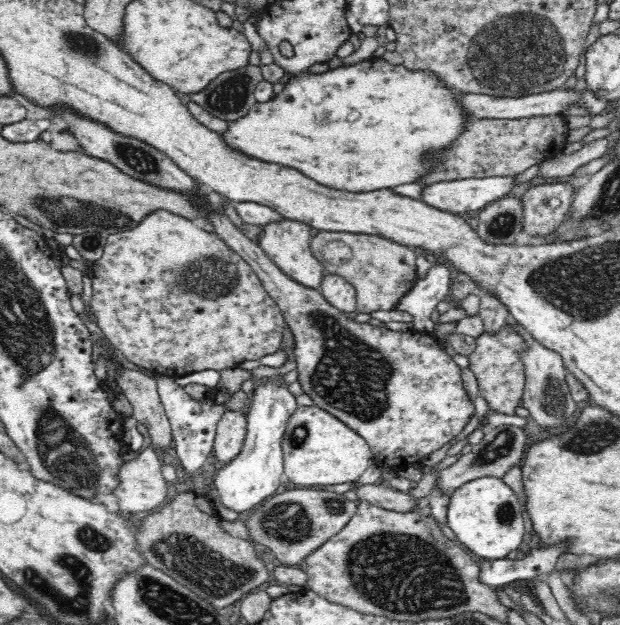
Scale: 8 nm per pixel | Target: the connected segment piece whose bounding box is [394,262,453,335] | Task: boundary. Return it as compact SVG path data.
M446 262L432 264L426 278L418 279L414 288L400 298L395 310L404 310L412 314L414 330L428 335L433 335L435 323L432 321L432 312L438 302L444 300L444 296L450 290L452 280L452 268L448 268Z

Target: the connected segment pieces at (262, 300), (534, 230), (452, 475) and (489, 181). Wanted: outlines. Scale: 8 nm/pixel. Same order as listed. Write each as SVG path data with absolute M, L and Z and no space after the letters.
M158 210L158 212L144 218L133 229L106 236L107 243L102 258L90 265L90 278L93 288L91 306L94 316L96 316L96 322L105 334L106 339L112 345L112 348L121 351L128 362L133 363L136 367L148 368L152 372L172 377L175 380L190 373L204 370L220 372L230 367L240 366L245 361L260 361L260 358L264 358L268 354L276 354L282 350L282 338L284 338L284 328L286 326L284 326L285 320L281 316L280 309L277 308L276 303L264 290L260 279L250 268L250 265L216 233L201 229L201 225L195 221Z
M570 182L530 187L524 199L524 232L548 237L569 214L576 188Z
M498 426L487 428L480 443L475 444L468 454L462 455L454 464L440 470L434 486L438 485L445 492L453 494L461 484L484 475L496 475L502 478L510 468L518 466L526 454L528 448L528 436L518 426Z
M516 175L465 178L422 187L421 200L450 213L476 211L496 202L518 186Z

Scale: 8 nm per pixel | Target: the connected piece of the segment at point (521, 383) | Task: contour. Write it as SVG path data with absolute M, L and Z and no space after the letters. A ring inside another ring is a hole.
M512 323L493 333L484 331L475 337L474 352L468 357L468 364L478 381L479 394L492 412L514 416L516 408L521 406L526 384L526 364L522 359L524 352L528 352L528 341L514 329Z

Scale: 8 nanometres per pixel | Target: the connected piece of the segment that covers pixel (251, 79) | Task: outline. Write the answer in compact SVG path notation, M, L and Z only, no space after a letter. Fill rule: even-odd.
M250 65L246 66L246 68L240 68L240 70L230 70L230 72L224 72L216 80L210 82L208 88L203 92L192 94L190 99L220 120L226 122L238 120L238 118L248 114L257 101L254 92L256 85L262 80L264 80L264 76L262 76L260 65Z

